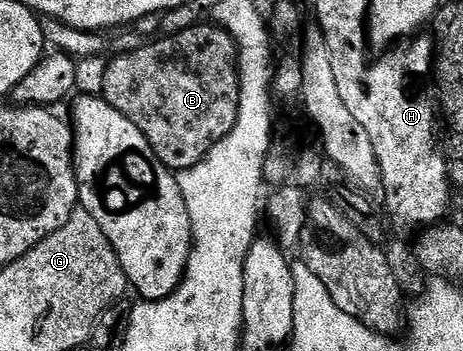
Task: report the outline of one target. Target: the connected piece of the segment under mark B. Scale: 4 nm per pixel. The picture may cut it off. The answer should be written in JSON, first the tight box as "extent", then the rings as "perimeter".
{"extent":[100,25,242,173],"perimeter":[[[221,25],[213,26],[186,27],[179,35],[174,35],[171,39],[162,39],[159,43],[152,44],[151,47],[138,47],[135,51],[126,51],[123,55],[116,56],[115,59],[111,58],[107,65],[107,72],[104,73],[104,85],[100,88],[101,98],[106,99],[108,105],[112,105],[112,109],[124,113],[124,117],[128,117],[128,121],[132,121],[132,125],[136,125],[136,129],[144,133],[148,145],[152,145],[158,160],[175,173],[196,166],[219,141],[232,133],[238,120],[240,89],[242,88],[241,83],[238,82],[238,46],[234,44],[233,37]]]}

